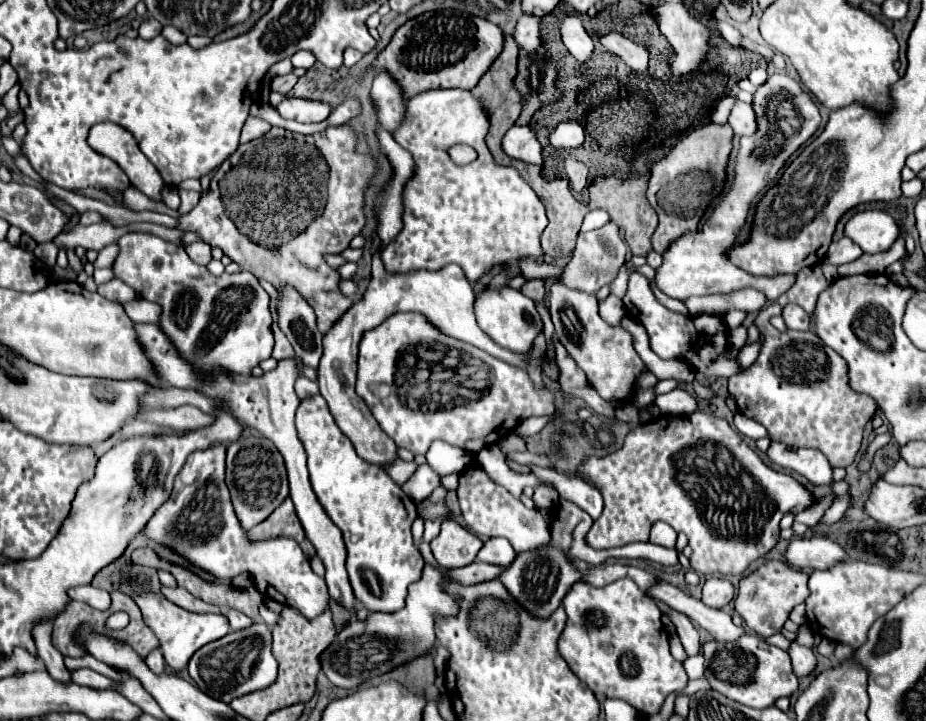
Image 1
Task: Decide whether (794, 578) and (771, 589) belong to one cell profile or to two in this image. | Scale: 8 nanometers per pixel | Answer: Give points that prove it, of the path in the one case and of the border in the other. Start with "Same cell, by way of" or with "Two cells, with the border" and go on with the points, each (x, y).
Same cell, by way of (785, 588)

